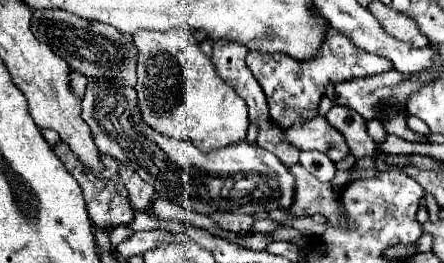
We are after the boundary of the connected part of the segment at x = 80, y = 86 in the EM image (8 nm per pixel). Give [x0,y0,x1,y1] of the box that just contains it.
[68,71,86,97]

